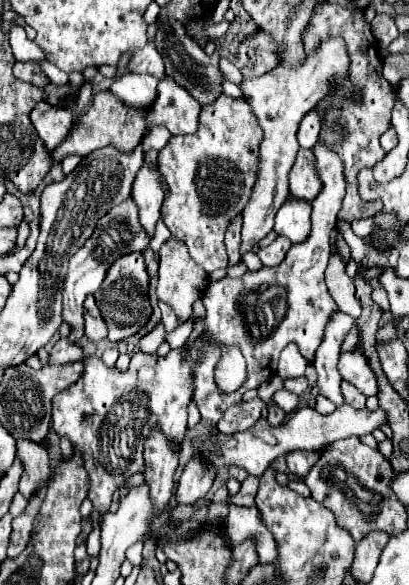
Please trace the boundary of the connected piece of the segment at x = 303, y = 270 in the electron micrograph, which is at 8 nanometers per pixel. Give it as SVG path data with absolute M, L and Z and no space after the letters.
M321 143L313 147L317 157L317 175L323 183L319 195L311 201L311 235L307 241L293 245L283 263L277 267L263 267L259 271L247 271L239 281L225 277L221 281L211 281L207 291L203 293L203 305L207 309L205 315L205 333L209 333L215 341L223 345L237 345L247 361L247 381L233 393L221 393L215 383L215 367L221 357L215 349L205 351L195 367L195 395L193 401L197 403L201 417L205 421L217 423L223 413L231 407L241 403L241 397L249 389L257 389L265 379L269 379L279 361L279 353L287 343L297 343L303 357L313 361L313 355L323 339L323 329L335 311L335 301L327 291L325 285L325 269L331 255L331 231L337 223L337 213L341 209L345 197L345 175L341 159L331 151L325 149Z

